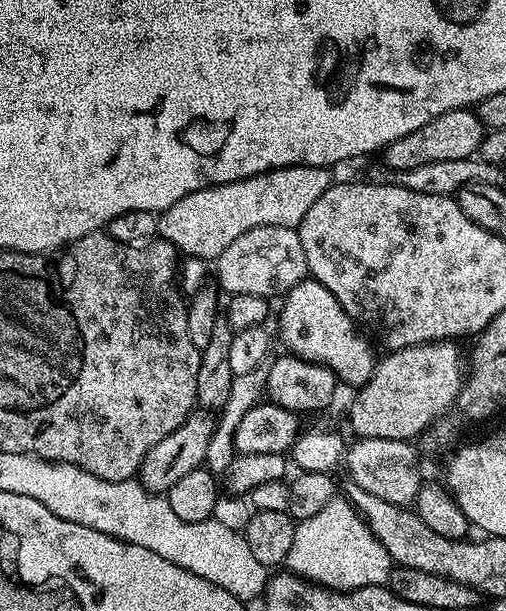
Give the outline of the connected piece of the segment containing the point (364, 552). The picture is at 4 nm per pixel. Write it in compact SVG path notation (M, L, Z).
M343 496L329 500L321 512L296 525L285 566L298 578L330 590L387 586L393 569L389 552L381 548L377 536L373 536L366 522Z

